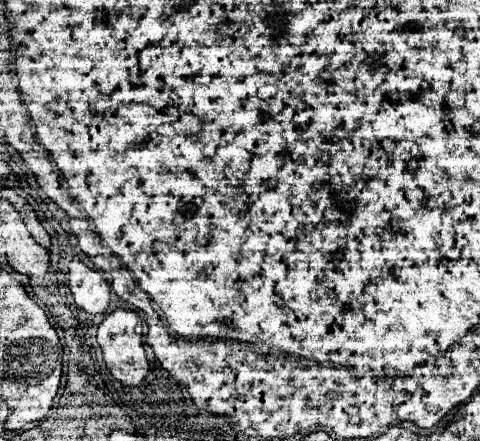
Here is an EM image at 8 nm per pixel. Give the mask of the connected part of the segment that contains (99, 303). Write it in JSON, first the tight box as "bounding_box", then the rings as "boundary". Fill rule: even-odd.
{"bounding_box":[70,261,110,313],"boundary":[[[72,261],[70,263],[70,293],[74,303],[80,305],[86,313],[104,313],[108,311],[110,303],[110,285],[102,277],[100,271],[84,267],[82,261]]]}

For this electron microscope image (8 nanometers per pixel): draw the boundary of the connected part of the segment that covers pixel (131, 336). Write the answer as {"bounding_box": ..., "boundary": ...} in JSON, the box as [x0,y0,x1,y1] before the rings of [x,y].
{"bounding_box":[98,309,148,387],"boundary":[[[114,309],[104,321],[98,325],[98,345],[102,359],[106,361],[106,381],[120,383],[128,387],[140,385],[140,381],[148,373],[148,359],[144,353],[144,339],[142,339],[142,319],[134,311]]]}

